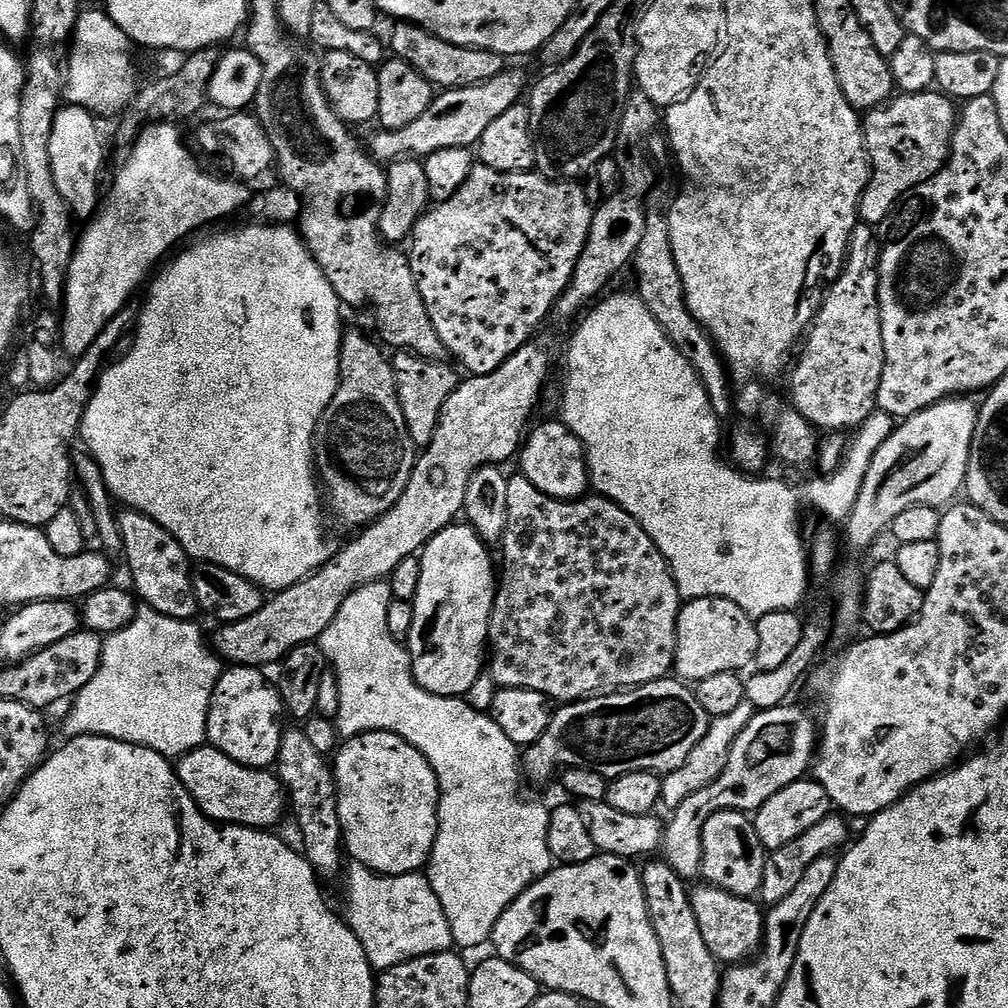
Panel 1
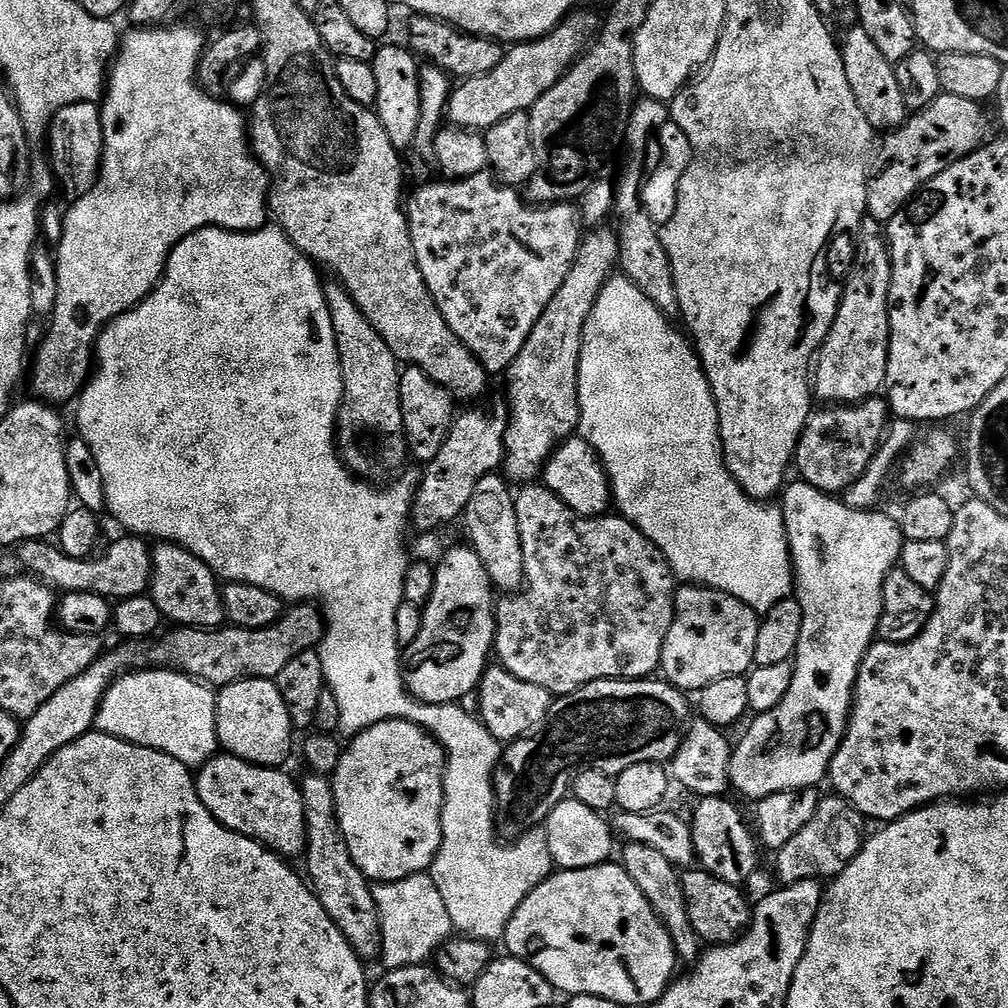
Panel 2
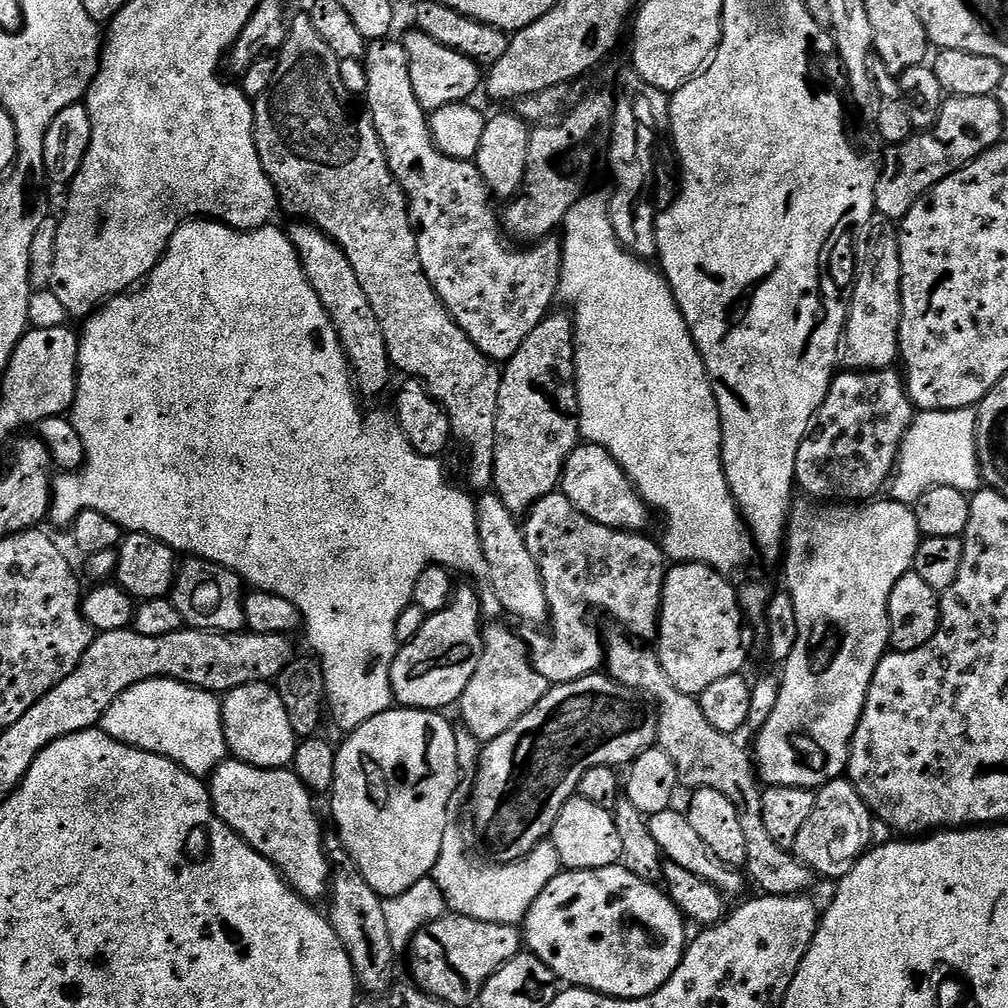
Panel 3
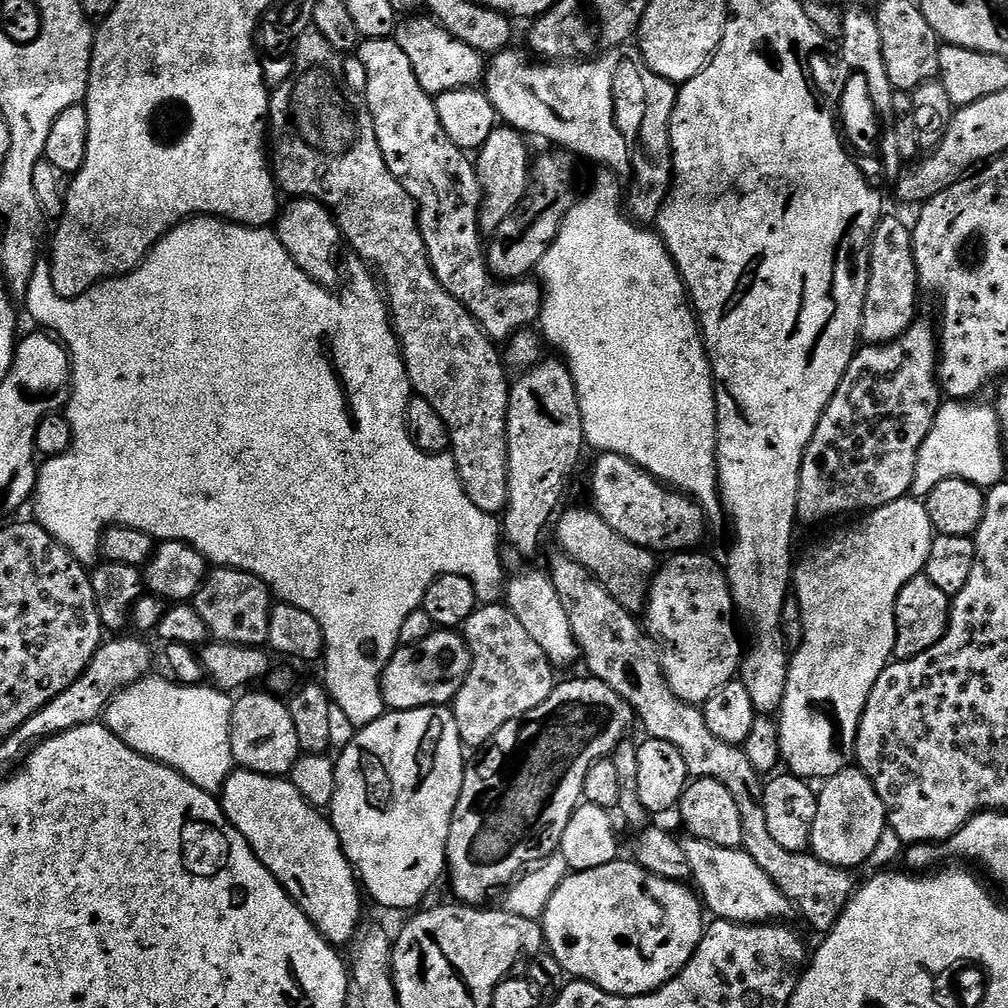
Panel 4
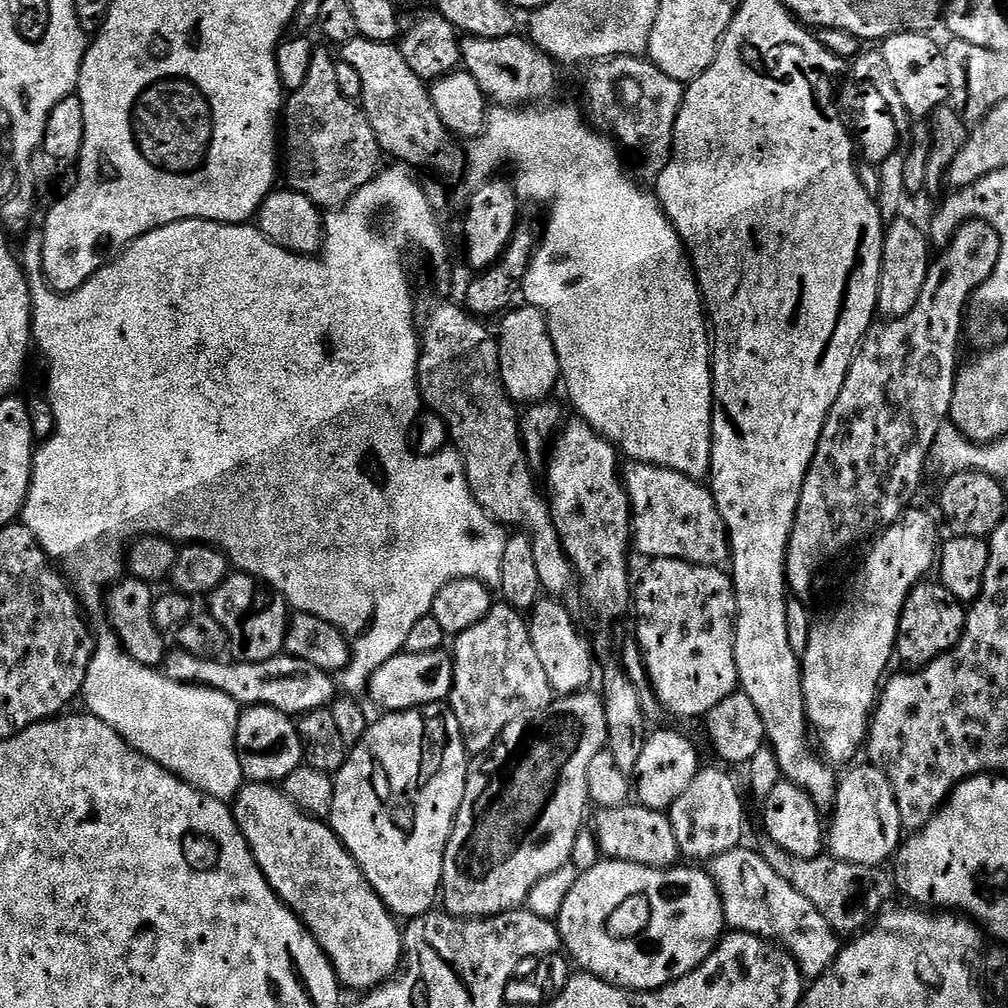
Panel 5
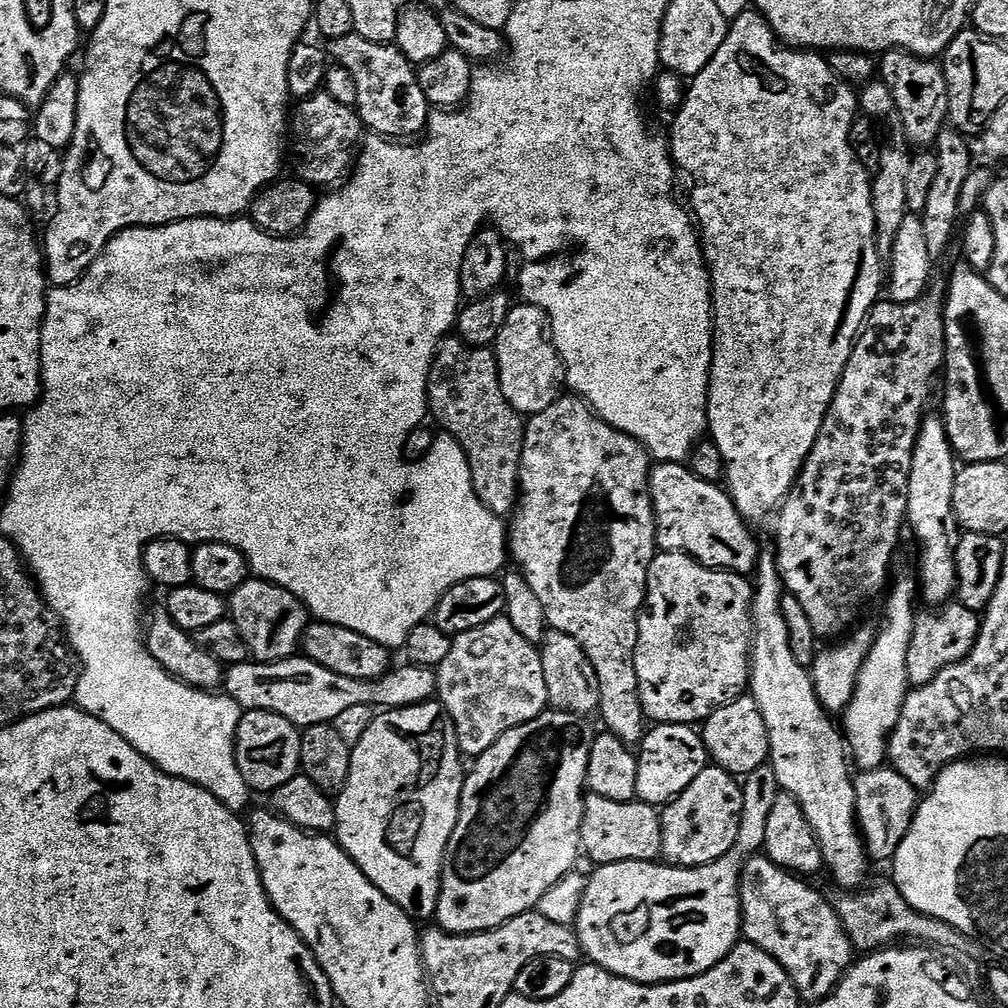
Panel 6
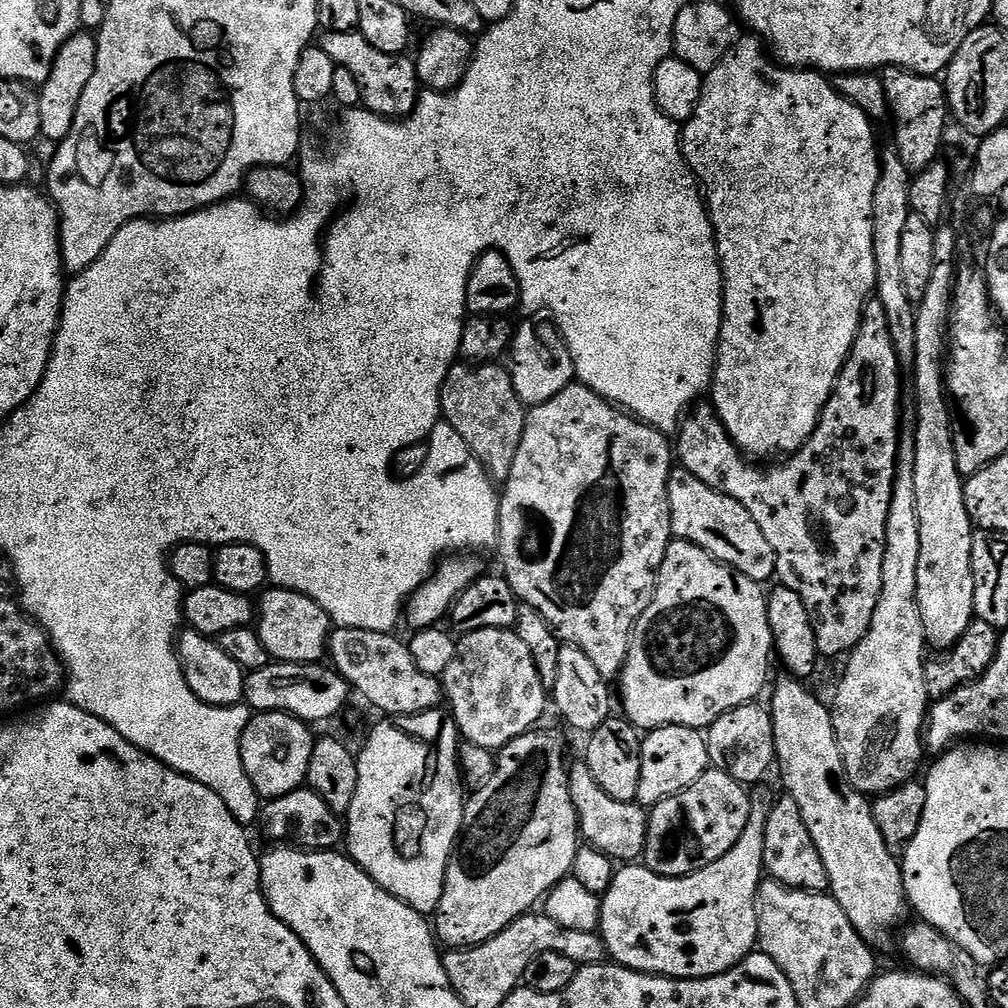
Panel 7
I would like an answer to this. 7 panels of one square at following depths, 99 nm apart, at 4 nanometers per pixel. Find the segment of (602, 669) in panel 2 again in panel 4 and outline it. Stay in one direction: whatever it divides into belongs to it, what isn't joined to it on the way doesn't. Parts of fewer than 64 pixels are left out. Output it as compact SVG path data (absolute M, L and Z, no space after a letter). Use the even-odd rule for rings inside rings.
M572 508L569 512L559 513L554 524L556 540L560 543L559 551L581 564L627 612L643 613L648 602L648 592L652 589L652 577L658 571L657 557L634 542L626 542L626 538L606 526L604 519L595 510L585 508Z

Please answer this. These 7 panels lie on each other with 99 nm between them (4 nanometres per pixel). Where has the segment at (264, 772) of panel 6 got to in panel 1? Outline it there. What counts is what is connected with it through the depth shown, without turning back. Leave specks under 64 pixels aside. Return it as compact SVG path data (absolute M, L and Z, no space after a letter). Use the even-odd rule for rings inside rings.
M239 666L221 671L208 711L207 743L242 766L268 770L278 758L285 730L280 719L285 719L286 709L279 691L264 681L264 675L259 668Z

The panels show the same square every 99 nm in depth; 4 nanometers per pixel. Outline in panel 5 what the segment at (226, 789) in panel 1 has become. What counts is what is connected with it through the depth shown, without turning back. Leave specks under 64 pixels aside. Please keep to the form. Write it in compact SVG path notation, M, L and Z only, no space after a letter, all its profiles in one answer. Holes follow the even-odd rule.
M245 783L244 787L237 794L234 803L231 805L231 810L232 816L236 820L236 825L242 830L242 834L248 843L248 849L254 854L254 858L266 878L266 882L270 882L270 886L276 892L277 898L304 923L304 927L308 929L309 934L316 939L318 946L327 954L332 968L336 971L336 978L340 981L341 985L345 989L364 988L360 990L371 990L373 988L379 988L381 984L391 980L401 967L404 958L404 938L401 925L398 923L397 917L385 908L384 899L370 886L370 882L362 874L360 867L357 866L356 860L350 855L347 848L344 847L344 843L339 840L331 827L323 819L308 816L302 809L296 807L296 804L291 798L274 784Z

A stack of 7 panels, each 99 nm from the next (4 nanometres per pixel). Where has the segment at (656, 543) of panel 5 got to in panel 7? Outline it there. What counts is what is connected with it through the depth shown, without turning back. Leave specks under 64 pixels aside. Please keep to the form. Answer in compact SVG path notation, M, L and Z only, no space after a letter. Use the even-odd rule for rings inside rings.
M673 467L668 482L668 497L670 498L670 522L675 539L694 542L694 546L702 546L716 560L721 560L746 578L757 582L773 579L776 576L776 555L774 546L766 542L766 534L750 518L750 510L742 506L725 492L706 486L694 474L685 468Z

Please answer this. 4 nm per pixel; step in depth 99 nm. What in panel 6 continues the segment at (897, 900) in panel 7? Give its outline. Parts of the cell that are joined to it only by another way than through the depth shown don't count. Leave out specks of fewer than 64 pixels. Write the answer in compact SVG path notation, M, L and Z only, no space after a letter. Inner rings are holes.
M761 555L754 573L752 594L752 674L750 695L758 702L762 718L766 718L766 730L770 734L770 763L774 774L778 774L781 792L789 792L800 803L824 855L824 868L832 871L832 876L844 890L856 890L869 879L870 857L864 847L864 837L856 823L856 795L854 776L848 773L846 741L841 729L832 725L833 717L820 705L818 694L812 685L812 673L794 658L790 650L790 634L786 630L786 618L782 618L782 598L786 595L784 581L776 566L775 555Z

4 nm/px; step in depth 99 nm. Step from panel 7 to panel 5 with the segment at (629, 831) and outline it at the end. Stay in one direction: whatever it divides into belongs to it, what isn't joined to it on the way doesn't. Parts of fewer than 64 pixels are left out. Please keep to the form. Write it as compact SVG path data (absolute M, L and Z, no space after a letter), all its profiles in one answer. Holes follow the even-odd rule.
M636 802L617 808L602 808L595 814L594 833L601 857L647 868L671 868L681 859L671 815L655 812L654 809L645 808Z

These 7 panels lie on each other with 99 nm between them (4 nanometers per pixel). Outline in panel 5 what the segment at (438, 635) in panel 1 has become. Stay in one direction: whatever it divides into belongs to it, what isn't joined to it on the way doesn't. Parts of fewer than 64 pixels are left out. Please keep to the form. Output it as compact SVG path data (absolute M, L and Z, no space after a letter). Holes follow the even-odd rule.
M441 650L430 654L403 651L399 656L390 658L390 662L382 662L382 666L374 670L368 683L367 695L372 696L371 703L385 713L405 712L411 708L447 701L452 693L453 682L454 662L451 651Z

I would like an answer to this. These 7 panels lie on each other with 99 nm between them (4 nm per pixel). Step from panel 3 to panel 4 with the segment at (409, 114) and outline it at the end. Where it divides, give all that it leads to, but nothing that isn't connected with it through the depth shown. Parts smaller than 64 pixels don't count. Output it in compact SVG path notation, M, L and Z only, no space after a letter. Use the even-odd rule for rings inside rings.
M396 39L364 40L358 49L362 66L366 66L366 90L362 94L368 112L374 122L374 134L378 134L378 146L390 174L406 190L406 194L416 205L416 222L426 246L426 254L438 282L450 293L480 324L480 329L493 342L508 342L519 332L531 329L539 321L540 309L544 306L544 293L535 279L525 278L511 282L501 282L488 271L486 244L480 230L480 179L476 165L469 153L454 146L438 122L436 101L428 95L415 78L414 68Z

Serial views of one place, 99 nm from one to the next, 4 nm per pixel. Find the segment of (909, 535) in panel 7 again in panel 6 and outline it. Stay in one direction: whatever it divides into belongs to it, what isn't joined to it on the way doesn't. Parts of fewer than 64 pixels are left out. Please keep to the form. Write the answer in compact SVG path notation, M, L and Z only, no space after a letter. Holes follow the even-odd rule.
M900 576L895 580L896 577L891 581L890 587L883 597L883 600L885 599L884 621L880 624L880 632L878 628L872 641L872 648L866 654L866 658L862 662L862 670L856 679L856 692L852 695L848 707L842 713L842 719L844 719L842 735L846 741L846 748L854 764L854 759L856 759L857 769L860 770L885 767L888 758L888 740L894 726L898 726L900 711L910 691L908 675L906 674L906 650L910 650L910 638L914 636L918 611L917 605L915 606L916 600L918 604L918 584L913 577L911 580L908 576Z

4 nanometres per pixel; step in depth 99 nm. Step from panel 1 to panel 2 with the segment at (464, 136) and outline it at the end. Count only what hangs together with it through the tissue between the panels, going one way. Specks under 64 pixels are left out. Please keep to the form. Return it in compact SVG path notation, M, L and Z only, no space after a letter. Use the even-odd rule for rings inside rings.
M576 10L565 16L555 30L547 32L538 40L526 40L522 44L511 45L505 51L502 62L498 62L498 66L494 66L494 70L490 70L490 74L471 76L470 79L457 83L451 89L451 96L448 100L447 123L453 128L487 130L498 122L502 122L502 118L506 118L510 114L531 110L534 102L538 102L538 98L542 98L542 94L546 94L546 90L554 87L563 78L564 73L584 55L598 31L598 16L596 20L594 13L580 11Z

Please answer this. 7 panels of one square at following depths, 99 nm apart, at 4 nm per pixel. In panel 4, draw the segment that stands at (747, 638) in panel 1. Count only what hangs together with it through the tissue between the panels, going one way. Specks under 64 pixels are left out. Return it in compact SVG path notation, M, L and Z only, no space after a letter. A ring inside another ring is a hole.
M676 554L669 559L672 560L669 564L659 565L652 577L652 589L648 592L646 631L660 652L660 665L664 668L670 690L674 690L674 694L687 704L703 706L715 692L726 686L726 682L737 679L742 668L742 644L740 648L740 640L736 637L732 587L728 584L725 569L721 565L719 568L708 556L696 555L700 554Z

